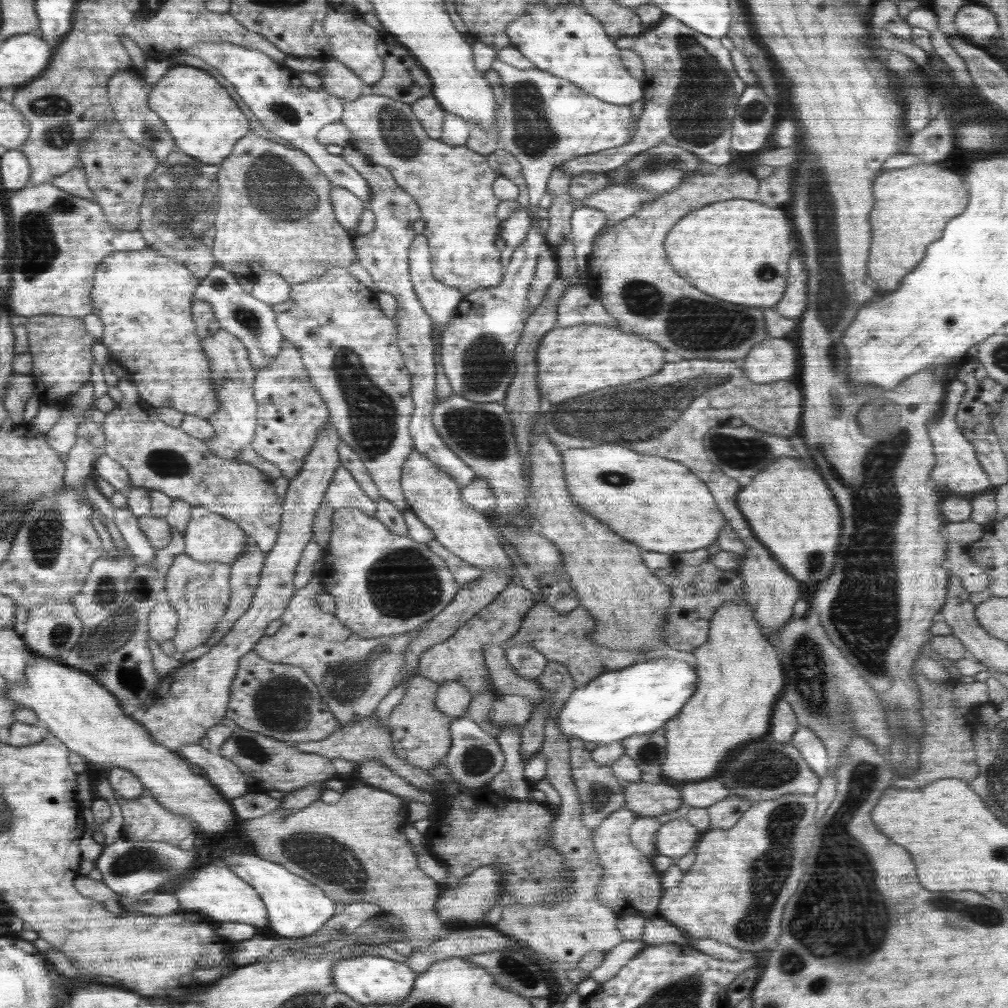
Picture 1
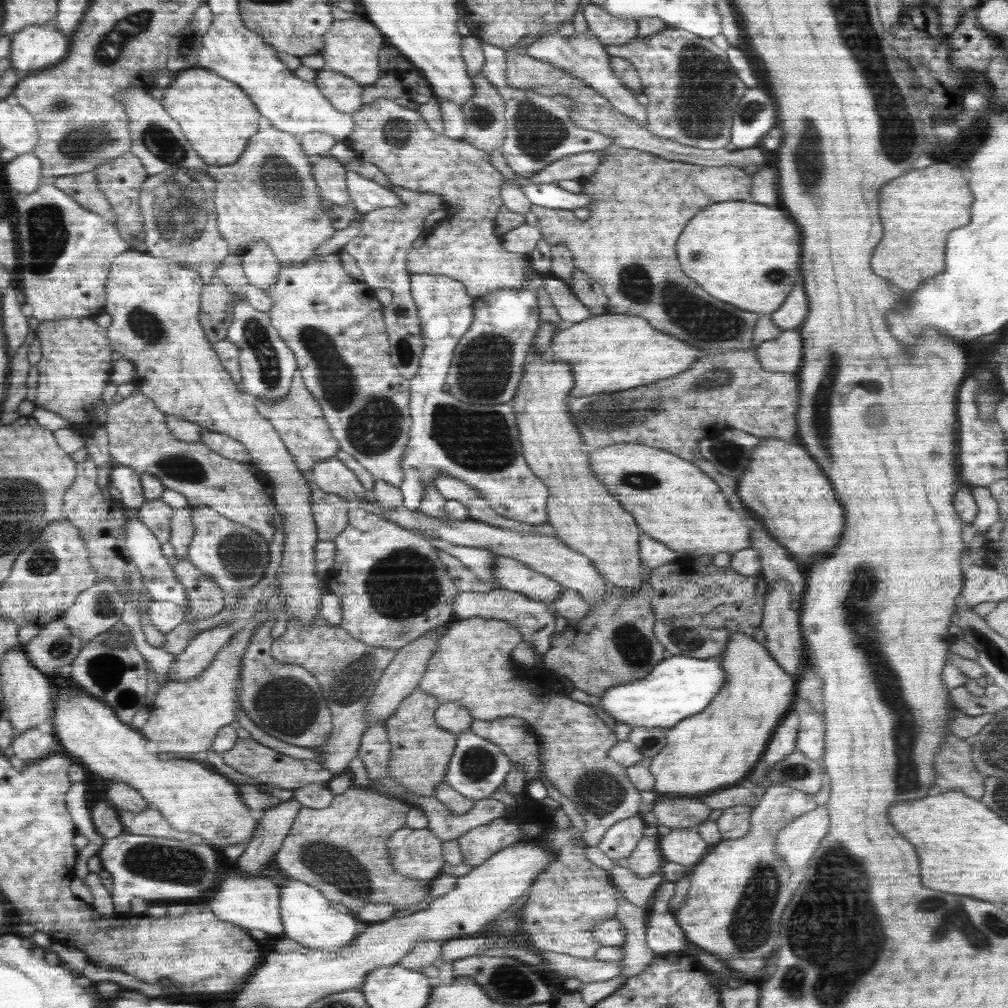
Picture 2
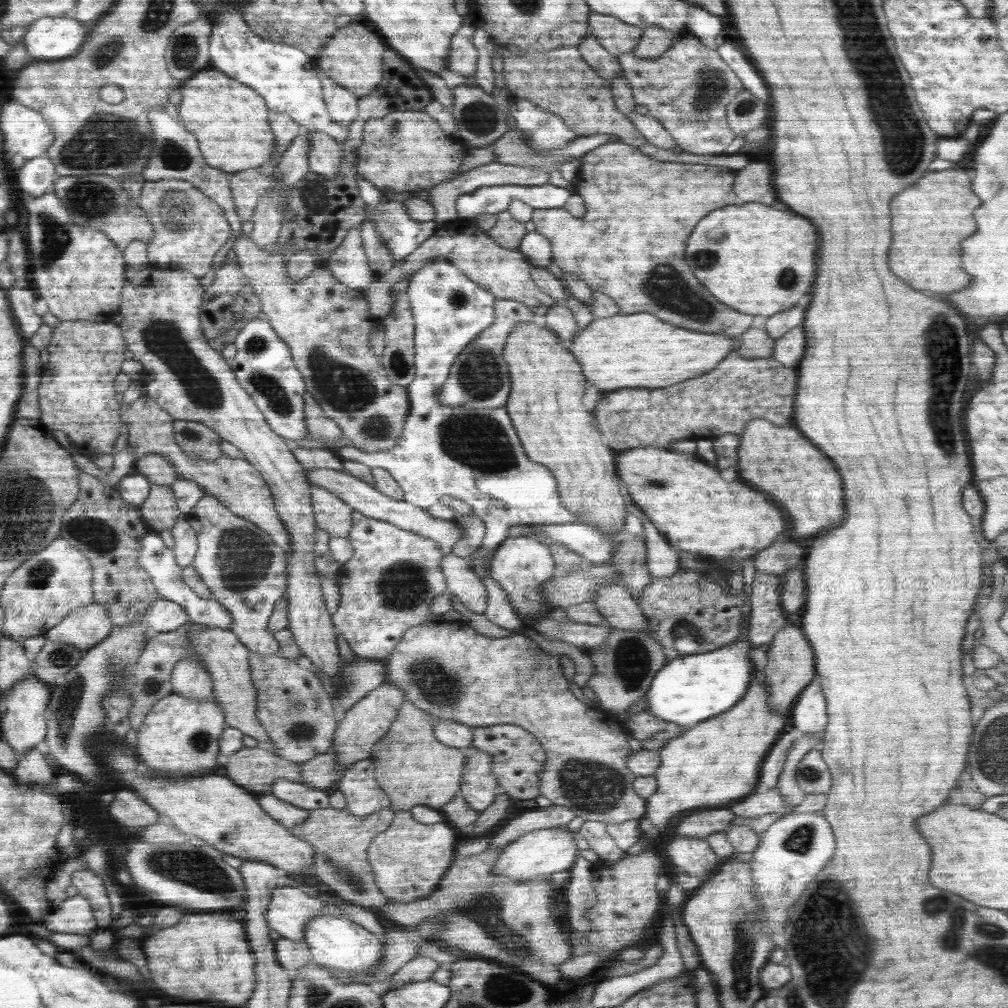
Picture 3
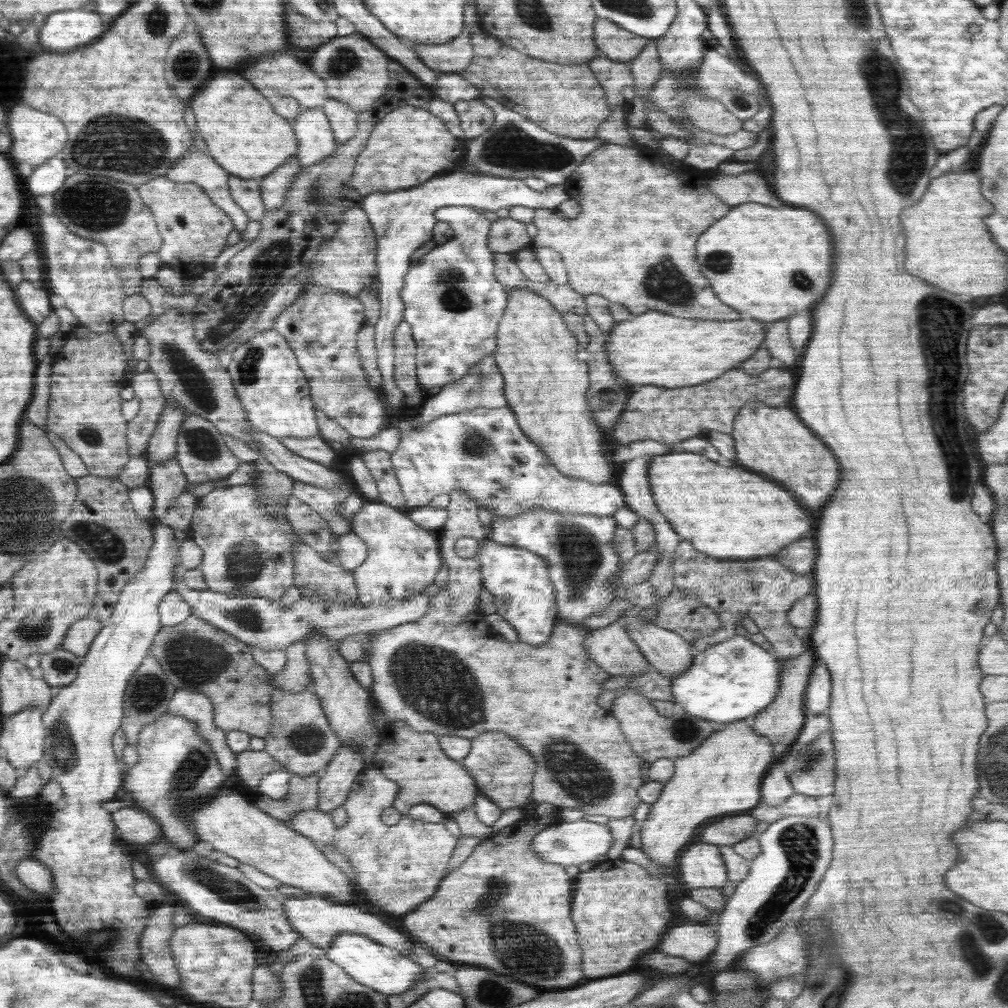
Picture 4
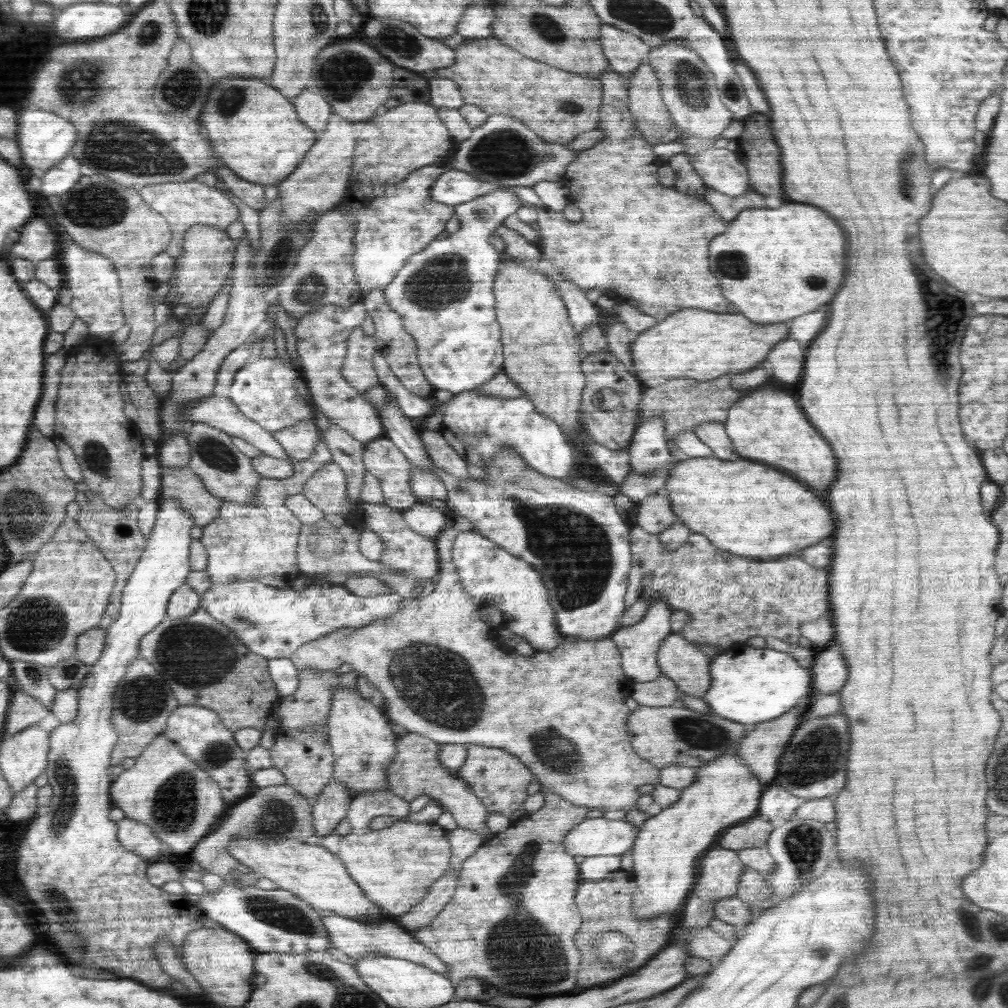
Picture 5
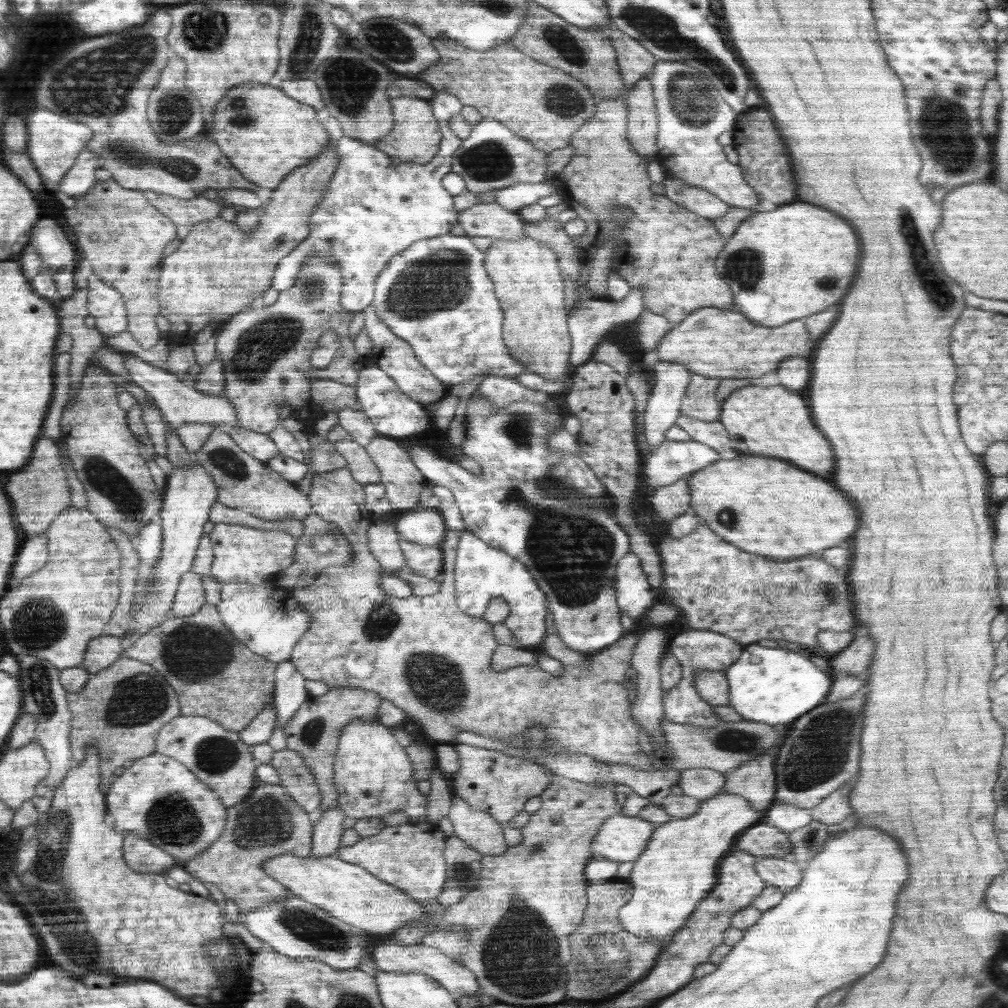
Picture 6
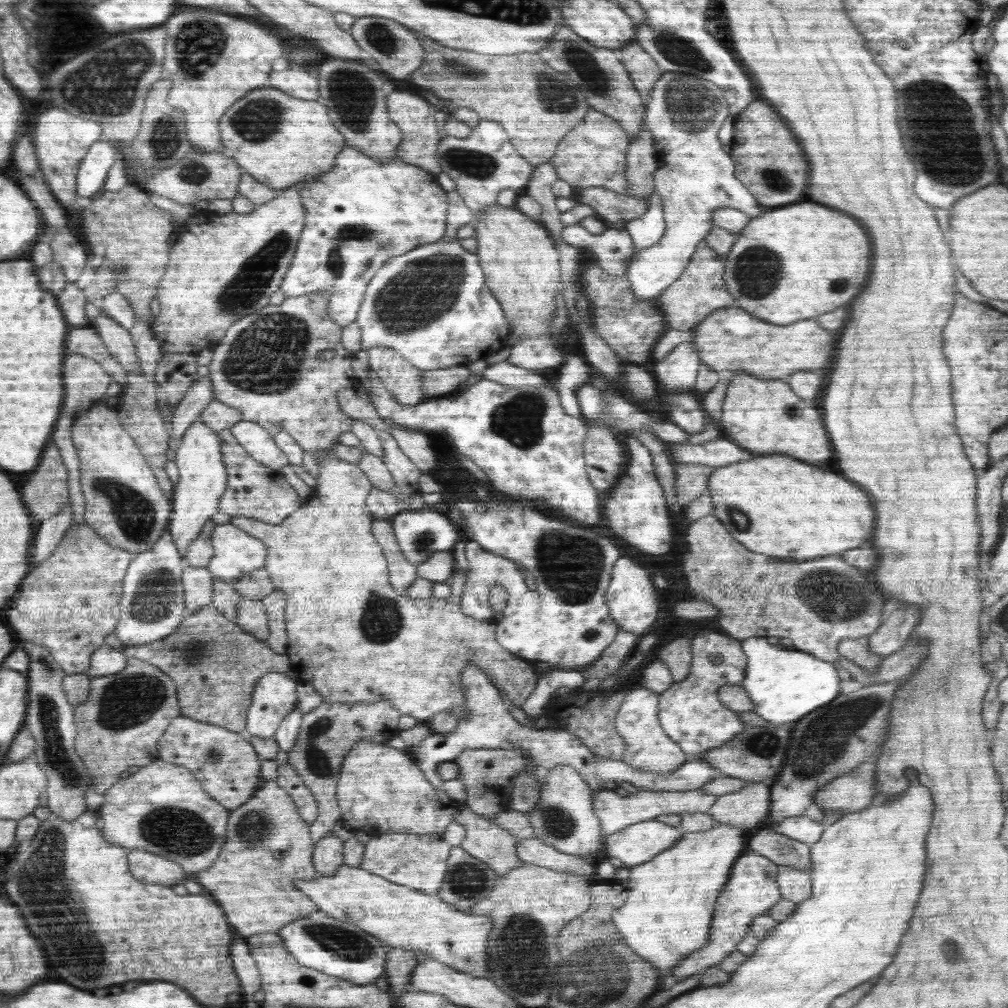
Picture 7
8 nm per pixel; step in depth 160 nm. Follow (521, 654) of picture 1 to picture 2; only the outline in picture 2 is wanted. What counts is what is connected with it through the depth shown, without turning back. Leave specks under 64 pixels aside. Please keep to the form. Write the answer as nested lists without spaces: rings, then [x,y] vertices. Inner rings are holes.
[[[490,589],[483,593],[460,592],[455,598],[453,615],[459,616],[462,621],[472,617],[495,618],[508,621],[512,626],[522,631],[524,644],[534,647],[534,651],[543,657],[550,650],[550,639],[554,634],[556,617],[554,609],[548,608],[548,604],[528,598],[522,593],[508,589]]]

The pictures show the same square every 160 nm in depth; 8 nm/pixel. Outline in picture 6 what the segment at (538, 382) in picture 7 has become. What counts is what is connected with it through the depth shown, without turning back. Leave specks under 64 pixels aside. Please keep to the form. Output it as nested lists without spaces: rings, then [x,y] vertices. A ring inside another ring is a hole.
[[[448,233],[444,237],[430,238],[429,240],[418,241],[414,245],[410,245],[409,248],[403,250],[402,253],[398,253],[388,265],[385,266],[385,270],[376,280],[376,294],[374,294],[372,308],[375,309],[375,313],[382,322],[385,322],[390,330],[395,335],[400,338],[406,339],[406,342],[410,344],[413,348],[416,358],[428,369],[430,372],[443,384],[448,384],[449,388],[456,386],[456,384],[462,384],[463,382],[468,382],[468,380],[474,380],[476,376],[484,374],[487,376],[478,386],[478,393],[487,398],[491,402],[491,407],[493,410],[500,410],[501,408],[506,408],[515,402],[522,402],[527,400],[528,402],[535,402],[535,404],[549,404],[551,402],[550,394],[542,390],[534,390],[533,388],[528,388],[527,386],[522,386],[521,382],[517,381],[515,376],[525,372],[525,366],[522,366],[521,362],[516,362],[514,358],[510,358],[504,342],[502,342],[502,308],[498,304],[498,300],[494,294],[494,288],[492,280],[488,278],[487,270],[484,266],[485,254],[483,251],[478,250],[476,245],[470,240],[469,236],[458,236],[458,234]]]

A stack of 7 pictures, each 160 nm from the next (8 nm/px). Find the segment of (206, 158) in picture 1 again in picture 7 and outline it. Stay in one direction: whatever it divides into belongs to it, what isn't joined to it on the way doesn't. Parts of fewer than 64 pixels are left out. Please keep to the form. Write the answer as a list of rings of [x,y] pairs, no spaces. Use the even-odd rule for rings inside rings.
[[[270,86],[254,89],[254,94],[242,97],[226,110],[226,118],[222,118],[222,146],[238,167],[272,189],[282,191],[308,178],[316,180],[336,168],[338,154],[346,146],[345,135],[332,126],[326,105],[318,102],[298,100]]]

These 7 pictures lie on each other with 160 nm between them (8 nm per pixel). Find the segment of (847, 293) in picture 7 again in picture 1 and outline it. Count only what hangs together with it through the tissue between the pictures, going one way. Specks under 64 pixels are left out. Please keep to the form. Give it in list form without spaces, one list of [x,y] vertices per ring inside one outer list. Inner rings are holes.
[[[736,198],[689,212],[668,232],[663,247],[675,272],[698,290],[728,303],[772,308],[780,302],[786,290],[788,260],[794,252],[795,237],[795,228],[781,206],[772,207],[758,201]]]

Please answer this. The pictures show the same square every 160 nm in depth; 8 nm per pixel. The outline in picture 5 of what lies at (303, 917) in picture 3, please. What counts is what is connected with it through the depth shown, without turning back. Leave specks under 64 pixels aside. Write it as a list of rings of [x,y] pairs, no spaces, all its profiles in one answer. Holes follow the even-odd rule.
[[[324,913],[322,923],[329,934],[331,947],[344,952],[353,959],[358,960],[368,953],[384,955],[420,963],[449,978],[450,966],[442,962],[442,959],[438,958],[425,944],[419,943],[408,930],[400,927],[395,919],[386,918],[382,922],[358,922],[358,920],[338,916],[338,914]]]

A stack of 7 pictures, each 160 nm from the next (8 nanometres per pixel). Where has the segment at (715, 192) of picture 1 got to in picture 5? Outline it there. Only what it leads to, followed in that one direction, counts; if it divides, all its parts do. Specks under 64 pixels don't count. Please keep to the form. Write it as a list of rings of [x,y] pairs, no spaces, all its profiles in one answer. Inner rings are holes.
[[[606,69],[598,79],[603,92],[598,129],[605,132],[605,137],[588,150],[580,151],[576,159],[570,162],[561,179],[566,187],[570,186],[572,202],[584,214],[580,222],[570,222],[564,218],[562,212],[544,207],[537,209],[536,222],[542,235],[542,260],[556,265],[561,275],[580,290],[589,292],[596,288],[602,289],[604,295],[656,316],[659,321],[682,309],[736,314],[739,310],[730,302],[726,302],[722,290],[718,288],[721,282],[716,280],[709,269],[710,241],[728,230],[728,222],[724,222],[709,203],[700,202],[688,194],[659,184],[657,173],[661,162],[654,157],[653,146],[642,136],[638,127],[635,128],[633,116],[629,111],[630,77]]]

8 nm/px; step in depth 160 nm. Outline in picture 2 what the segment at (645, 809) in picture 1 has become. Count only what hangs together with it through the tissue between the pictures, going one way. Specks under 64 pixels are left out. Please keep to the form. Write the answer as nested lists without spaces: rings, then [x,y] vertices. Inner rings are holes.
[[[660,795],[652,806],[657,825],[671,829],[697,827],[710,816],[712,808],[690,796]]]

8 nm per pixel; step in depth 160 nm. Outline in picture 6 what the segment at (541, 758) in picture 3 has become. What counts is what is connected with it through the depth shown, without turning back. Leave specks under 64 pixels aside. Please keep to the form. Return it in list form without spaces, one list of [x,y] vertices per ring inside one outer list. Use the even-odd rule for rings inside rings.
[[[455,743],[454,747],[460,761],[460,769],[454,774],[454,794],[478,810],[490,813],[501,824],[522,812],[524,803],[529,798],[538,796],[544,789],[552,786],[550,773],[533,762],[473,745]]]

